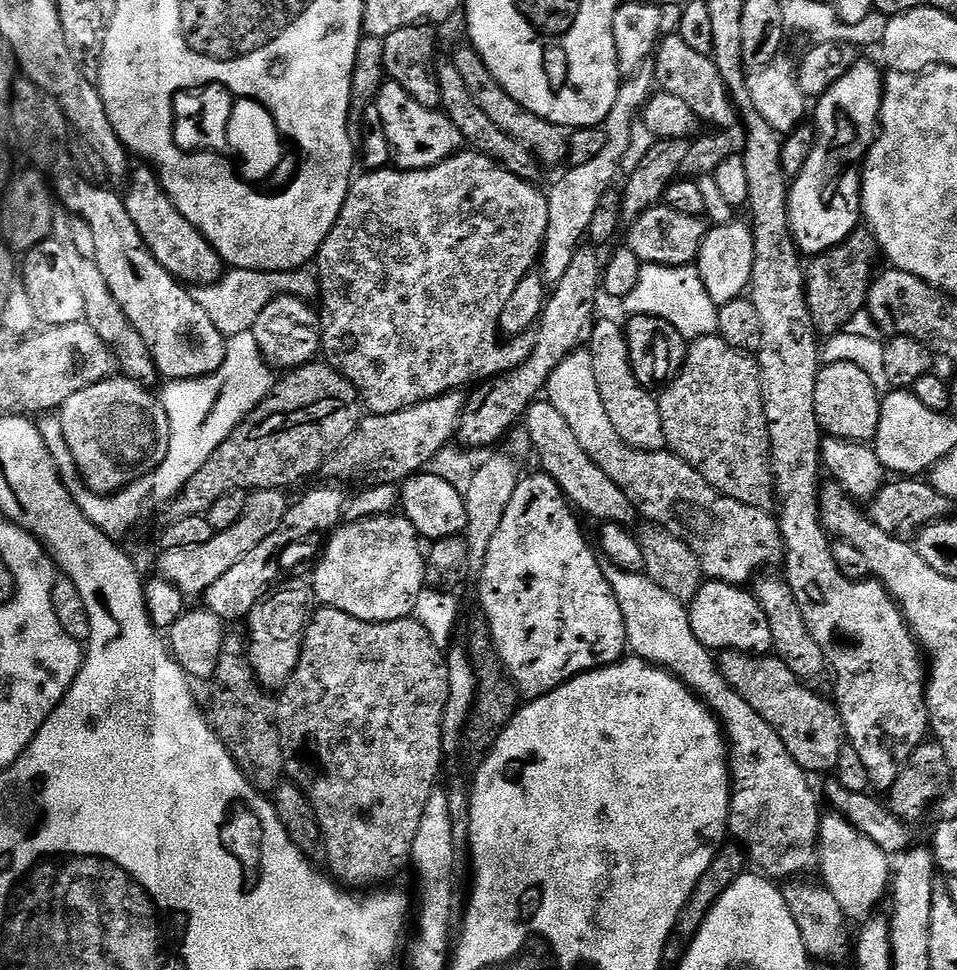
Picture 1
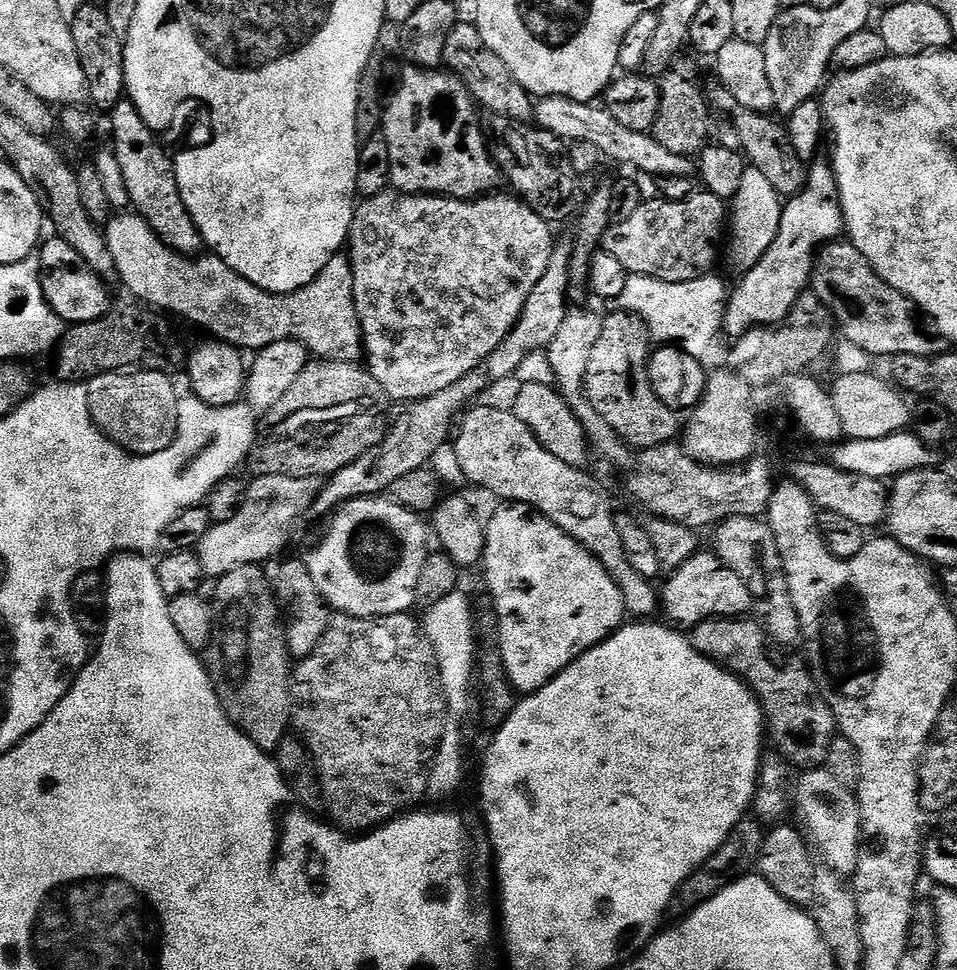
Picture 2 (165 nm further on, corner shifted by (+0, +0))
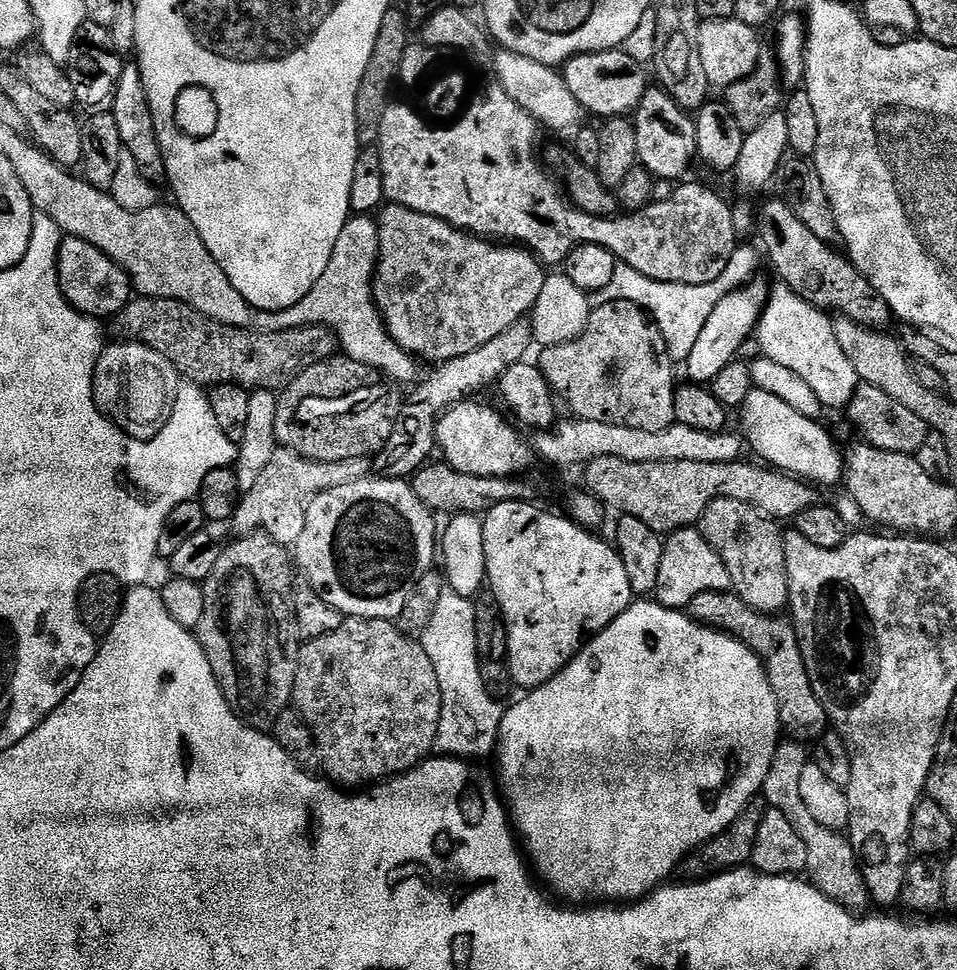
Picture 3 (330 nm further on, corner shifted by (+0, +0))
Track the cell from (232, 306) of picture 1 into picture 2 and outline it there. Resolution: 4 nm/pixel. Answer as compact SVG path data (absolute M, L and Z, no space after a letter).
M135 214L113 215L107 221L104 241L108 244L110 258L114 258L119 283L124 283L140 299L137 301L147 302L153 309L163 310L165 313L173 312L174 315L181 316L182 319L189 320L200 328L205 328L208 331L205 333L211 334L217 340L225 340L241 350L247 348L259 350L274 342L297 340L308 347L313 357L321 360L337 360L354 364L361 359L364 335L360 329L360 319L354 302L352 262L347 255L338 254L330 258L330 262L322 266L314 282L293 292L274 294L242 278L225 260L221 260L215 254L183 256L182 253L174 251L170 246L166 246L166 242L162 242L162 238L158 238L158 234L154 234L152 227L142 217Z

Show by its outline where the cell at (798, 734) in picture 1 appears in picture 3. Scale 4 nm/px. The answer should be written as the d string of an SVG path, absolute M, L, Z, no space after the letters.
M731 590L698 594L698 598L694 598L694 602L688 604L686 612L700 624L735 636L764 661L764 669L770 678L774 698L778 702L780 726L787 739L808 746L829 731L828 715L822 702L818 702L818 694L814 694L814 686L810 682L810 674L802 658L796 626L791 619L763 616L762 613L746 606L746 602L742 602L742 598Z

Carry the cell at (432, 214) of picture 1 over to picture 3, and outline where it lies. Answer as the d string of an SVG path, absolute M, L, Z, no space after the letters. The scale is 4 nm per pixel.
M389 203L387 206L381 207L378 212L378 223L380 226L380 261L376 264L374 281L376 307L380 309L380 314L384 317L384 325L394 338L394 342L398 342L398 346L402 346L402 350L415 356L417 361L429 360L432 366L439 366L446 363L447 360L462 358L462 354L470 354L474 350L486 346L486 342L494 342L494 338L498 338L498 334L502 334L502 330L521 323L538 302L538 294L542 294L542 286L546 279L545 265L541 264L523 246L513 246L508 242L493 242L485 240L482 236L473 236L471 232L464 232L460 228L450 226L444 220L434 218L430 214L418 214L418 210L410 210L401 204Z

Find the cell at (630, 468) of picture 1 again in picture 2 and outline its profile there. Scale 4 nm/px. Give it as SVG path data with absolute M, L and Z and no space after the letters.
M569 311L568 316L562 322L562 326L558 329L558 334L554 334L554 342L550 342L550 346L546 349L546 357L548 356L548 364L552 367L553 374L556 375L555 387L564 397L565 402L571 406L578 422L582 422L584 435L588 437L591 451L599 459L610 460L613 464L620 466L623 465L623 460L627 458L629 449L620 439L619 434L610 426L610 422L606 422L606 418L602 418L602 414L598 414L598 410L594 410L594 406L584 395L586 362L590 358L590 350L598 338L598 334L602 332L603 325L601 313Z

